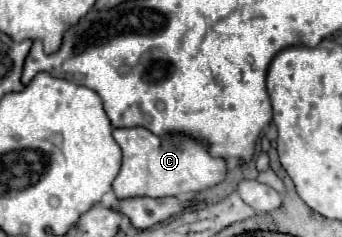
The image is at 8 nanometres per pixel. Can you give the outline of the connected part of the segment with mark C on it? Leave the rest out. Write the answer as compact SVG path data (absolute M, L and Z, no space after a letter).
M114 129L114 141L122 149L122 169L112 183L118 199L132 197L178 197L208 189L224 179L226 161L214 159L206 151L206 145L186 135L170 133L164 137L152 135L148 129Z

